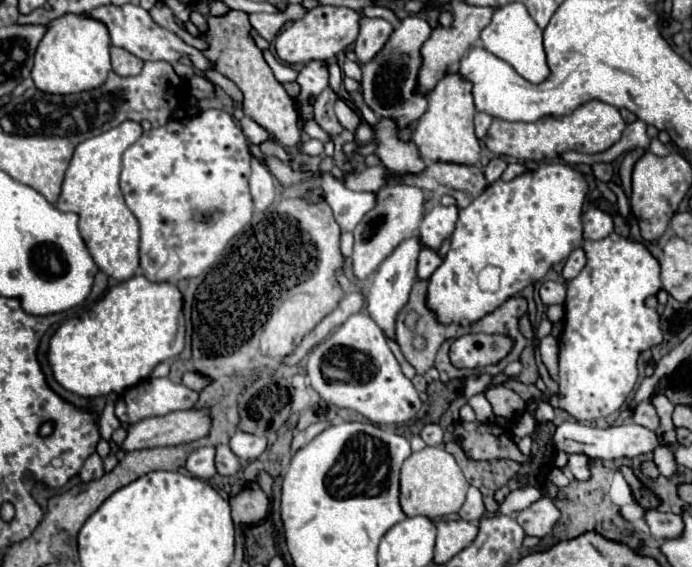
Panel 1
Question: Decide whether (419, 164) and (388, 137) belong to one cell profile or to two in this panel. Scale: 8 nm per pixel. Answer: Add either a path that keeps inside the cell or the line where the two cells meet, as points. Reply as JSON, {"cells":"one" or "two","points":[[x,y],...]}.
{"cells":"one","points":[[405,148]]}

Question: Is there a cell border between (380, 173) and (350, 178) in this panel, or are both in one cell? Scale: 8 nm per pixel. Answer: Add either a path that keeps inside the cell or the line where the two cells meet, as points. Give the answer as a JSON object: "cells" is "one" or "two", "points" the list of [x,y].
{"cells":"one","points":[[365,180]]}

